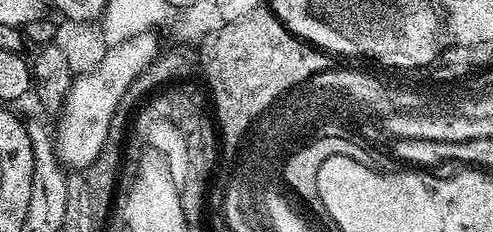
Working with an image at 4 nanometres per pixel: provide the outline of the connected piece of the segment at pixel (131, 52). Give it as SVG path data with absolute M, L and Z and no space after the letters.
M149 31L127 37L124 41L116 41L113 49L104 49L104 57L93 70L79 74L73 80L59 109L56 129L54 128L56 158L61 165L72 171L85 171L99 158L99 152L110 131L110 121L123 93L158 55L156 35Z

